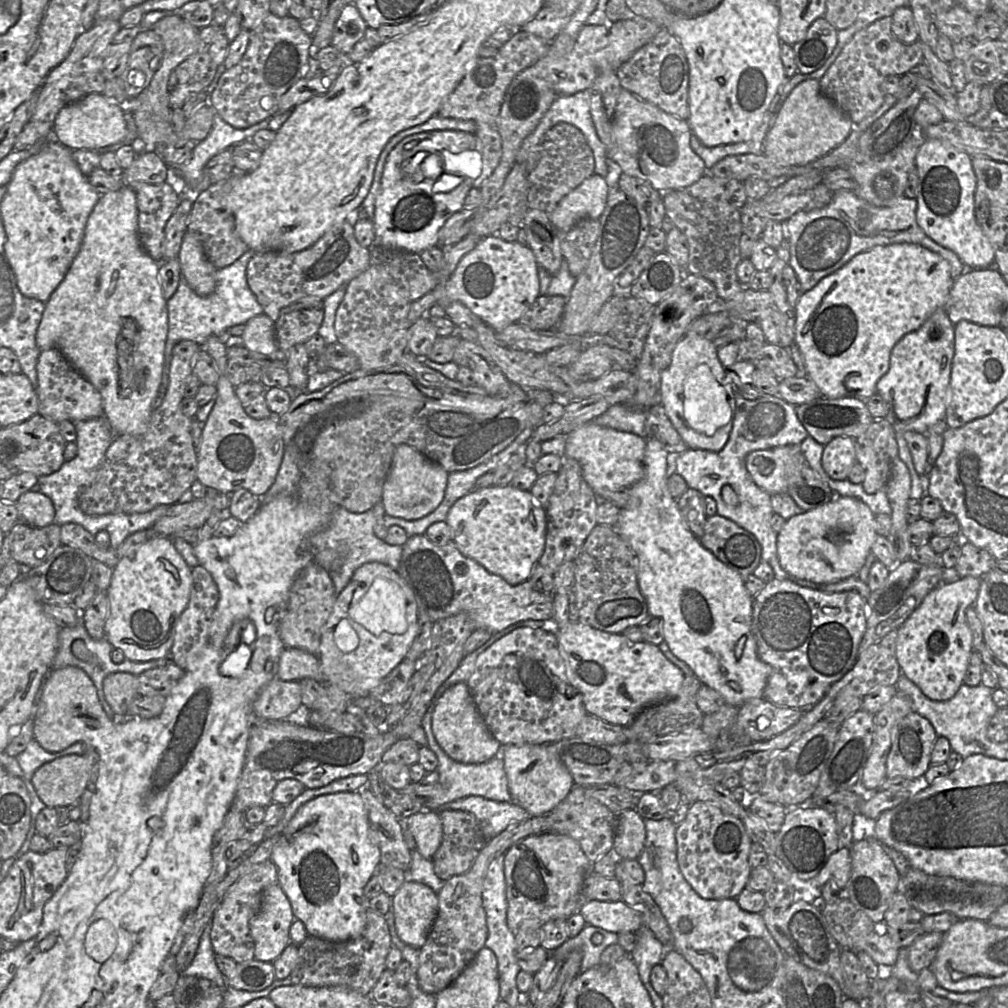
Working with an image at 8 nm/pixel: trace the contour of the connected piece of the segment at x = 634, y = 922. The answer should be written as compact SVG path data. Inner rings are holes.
M584 900L578 911L586 924L617 934L636 933L644 926L641 914L622 900L615 902Z

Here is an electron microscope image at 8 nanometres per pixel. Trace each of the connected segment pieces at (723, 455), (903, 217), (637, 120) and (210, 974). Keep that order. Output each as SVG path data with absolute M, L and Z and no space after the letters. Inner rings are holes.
M736 390L734 393L734 397L735 397L735 403L736 403L736 409L735 409L735 414L734 414L734 419L733 419L733 427L729 436L729 439L727 441L727 443L725 444L725 446L723 447L722 450L720 450L719 452L712 452L712 451L708 451L708 450L693 450L693 449L687 449L685 452L674 456L674 472L678 473L679 475L681 475L684 480L687 483L688 488L692 488L695 490L698 490L699 492L701 492L705 497L706 496L710 496L712 497L715 501L716 501L716 505L717 505L717 515L723 516L725 518L728 518L729 520L735 522L738 526L742 527L743 529L749 531L750 533L752 533L755 538L757 539L757 541L759 542L760 546L761 546L761 559L764 562L767 562L773 569L774 571L774 575L776 579L779 580L789 580L789 576L795 578L794 576L788 574L787 572L785 572L783 570L783 568L781 567L780 563L779 563L779 558L778 558L778 554L777 554L777 533L772 529L771 527L771 517L773 515L773 509L772 509L772 503L771 503L771 495L769 493L767 493L766 491L763 491L761 488L757 488L755 482L752 480L749 472L747 471L746 468L746 457L747 455L752 452L752 451L757 451L757 450L765 450L765 449L772 449L775 447L780 447L780 446L785 446L785 445L800 445L804 439L806 439L809 434L807 432L807 430L804 428L804 426L802 425L802 423L799 421L797 414L796 414L796 406L793 406L791 404L789 404L788 402L786 402L784 399L782 399L779 395L777 396L773 396L773 395L768 395L768 394L762 394L762 396L760 396L758 399L755 400L747 400L744 399ZM725 485L729 485L732 487L732 489L735 491L736 495L738 496L739 499L739 503L736 506L728 506L727 504L724 503L724 501L722 500L721 497L721 491L722 488Z
M834 191L832 201L825 207L798 211L784 222L785 239L790 245L789 264L796 273L802 290L814 288L824 277L847 264L857 254L878 245L912 243L921 245L946 259L955 280L964 272L964 264L952 250L932 240L916 220L917 198L903 196L890 207L877 207L858 197L854 191Z
M621 89L612 121L612 143L608 157L620 166L623 173L649 182L662 194L679 190L692 185L706 174L704 161L690 146L691 133L687 120L668 114L630 91Z
M212 919L205 927L200 937L200 943L191 964L182 972L182 974L206 978L218 987L225 989L227 987L226 979L215 962L215 952L210 937L211 924Z

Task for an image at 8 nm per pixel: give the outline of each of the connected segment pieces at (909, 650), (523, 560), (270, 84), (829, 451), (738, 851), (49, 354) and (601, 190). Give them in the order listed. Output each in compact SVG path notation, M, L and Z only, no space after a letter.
M975 577L960 578L954 583L940 583L897 629L896 658L901 673L931 700L948 701L963 684L973 652L966 610L974 606L980 583L981 580Z
M511 485L470 491L454 503L446 523L461 554L510 585L519 585L530 579L545 549L545 508L535 502L530 491L521 491Z
M268 14L249 31L249 44L242 59L235 66L225 69L210 96L209 104L226 123L237 129L245 129L269 120L277 113L282 95L302 78L302 69L308 61L311 44L312 36L302 30L298 20L289 15L277 17Z
M837 436L824 446L822 467L833 480L847 480L848 475L857 462L855 455L855 439Z
M694 802L689 806L686 818L675 831L677 861L685 880L703 899L736 899L746 887L752 870L748 857L752 842L742 820L725 814L718 806L706 802Z
M56 348L41 351L37 362L39 400L38 413L59 423L63 420L78 421L103 416L103 402L97 389L78 372Z
M593 173L565 195L549 216L553 227L562 232L570 230L582 219L599 219L609 194L605 178Z

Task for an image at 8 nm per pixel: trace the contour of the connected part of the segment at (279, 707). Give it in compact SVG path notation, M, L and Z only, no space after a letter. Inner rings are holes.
M276 677L263 687L252 705L252 711L267 720L284 720L301 705L300 682Z

